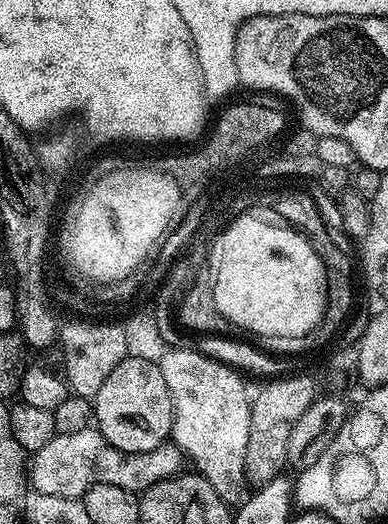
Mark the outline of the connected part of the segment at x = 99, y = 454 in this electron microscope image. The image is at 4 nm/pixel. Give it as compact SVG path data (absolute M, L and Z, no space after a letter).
M92 427L85 431L73 431L73 435L61 435L56 433L41 451L37 451L29 461L29 483L35 488L47 495L57 495L58 497L82 498L94 484L113 484L116 487L127 489L136 495L153 488L158 481L168 480L184 468L183 457L178 445L174 443L164 443L148 453L126 453L117 447L113 447L109 442L99 434L98 428Z

